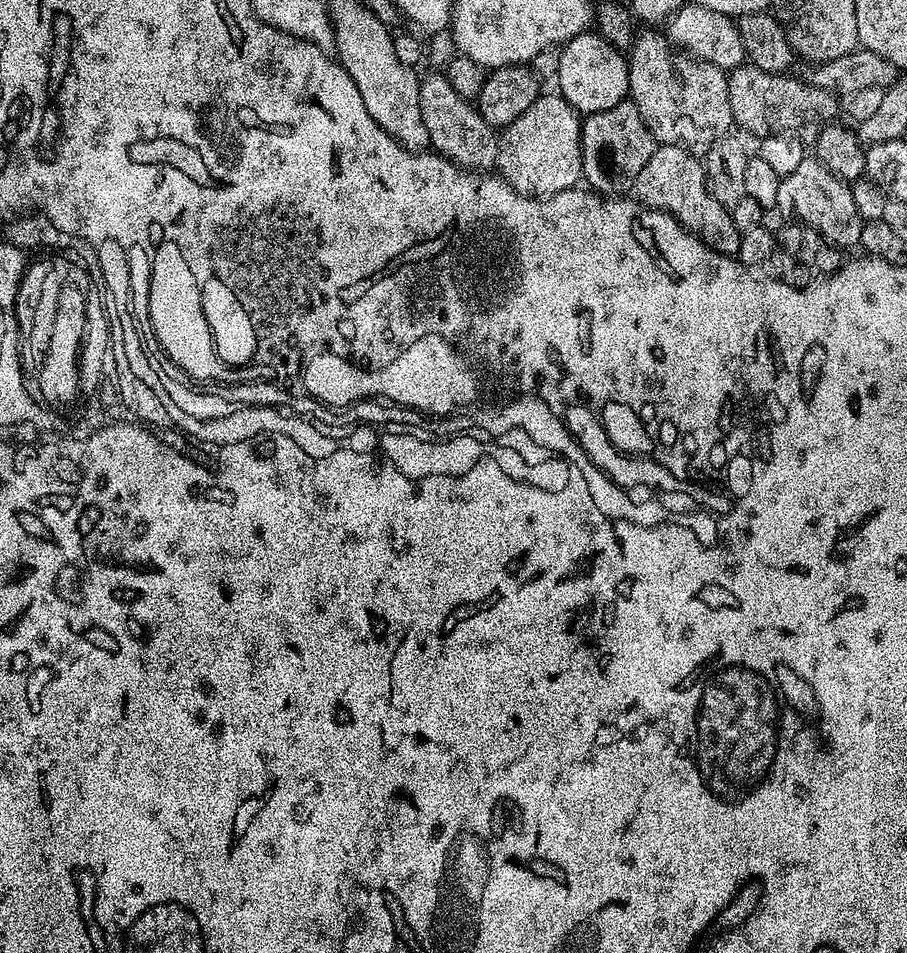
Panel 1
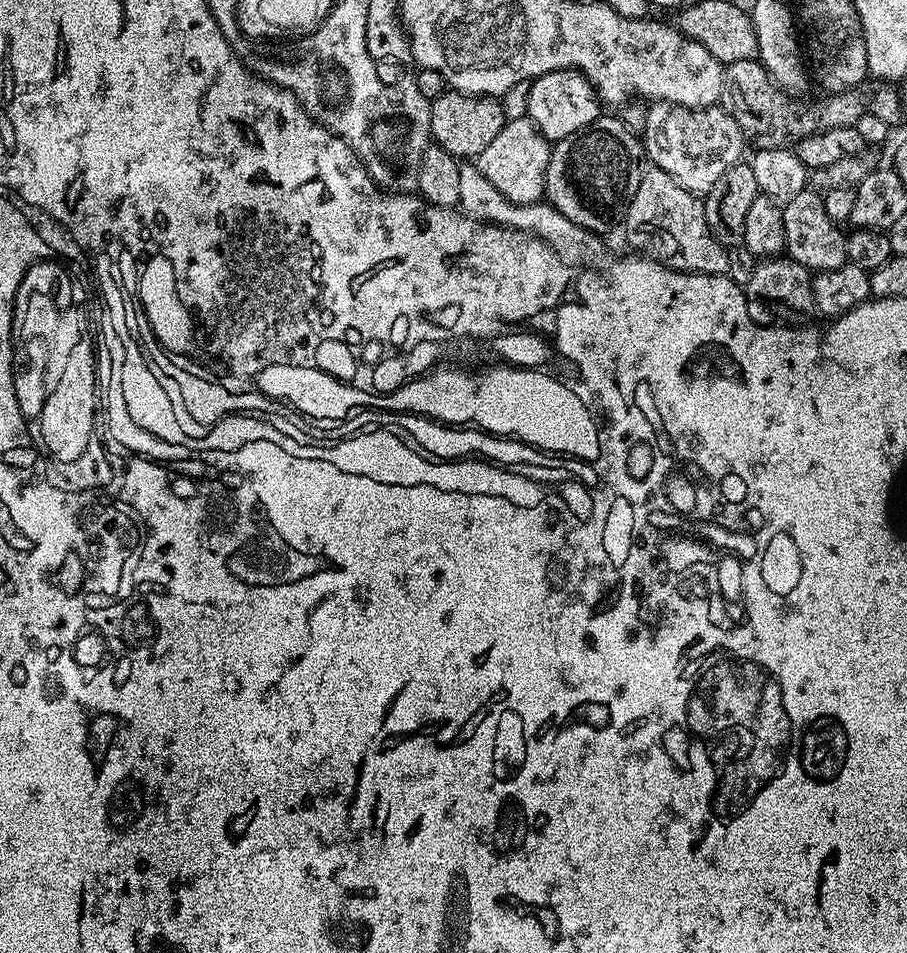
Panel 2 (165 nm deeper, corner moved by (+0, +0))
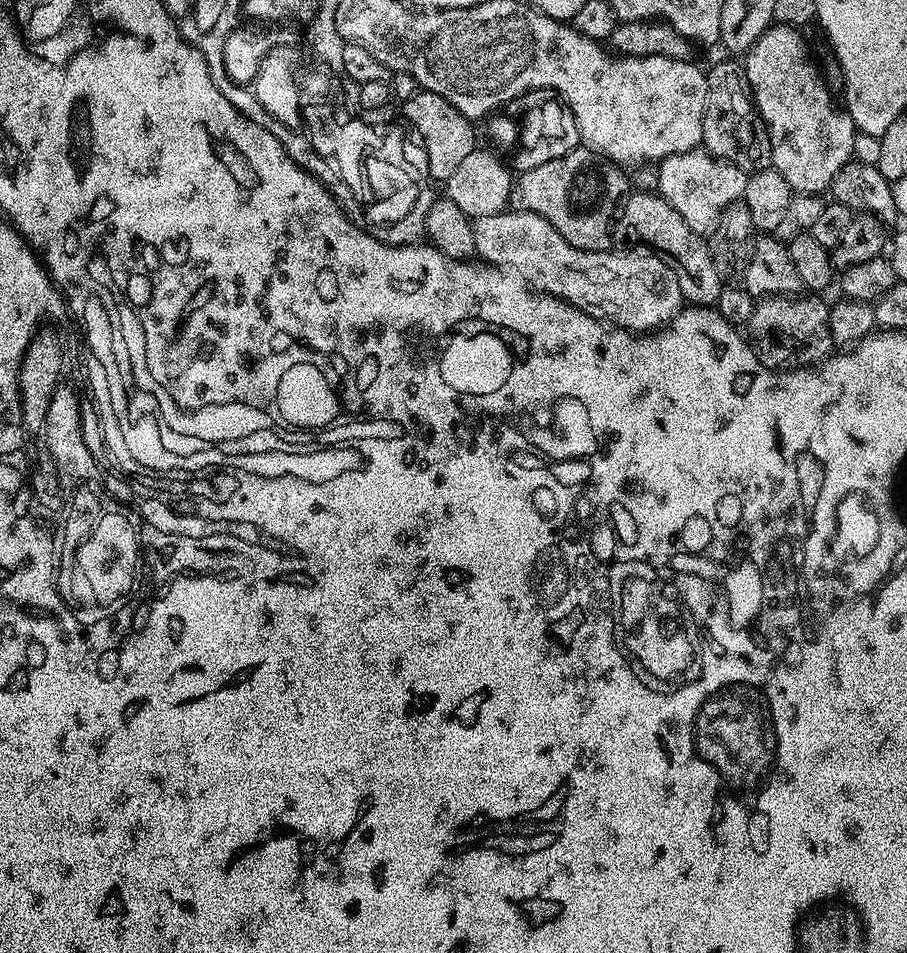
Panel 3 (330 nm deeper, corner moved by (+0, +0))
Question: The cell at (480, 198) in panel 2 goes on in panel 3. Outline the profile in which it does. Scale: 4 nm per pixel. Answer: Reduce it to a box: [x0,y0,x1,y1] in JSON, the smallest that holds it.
[472,210,685,334]

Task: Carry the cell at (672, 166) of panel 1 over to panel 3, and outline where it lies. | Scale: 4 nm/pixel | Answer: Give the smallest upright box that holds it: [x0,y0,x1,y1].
[614,191,722,306]

